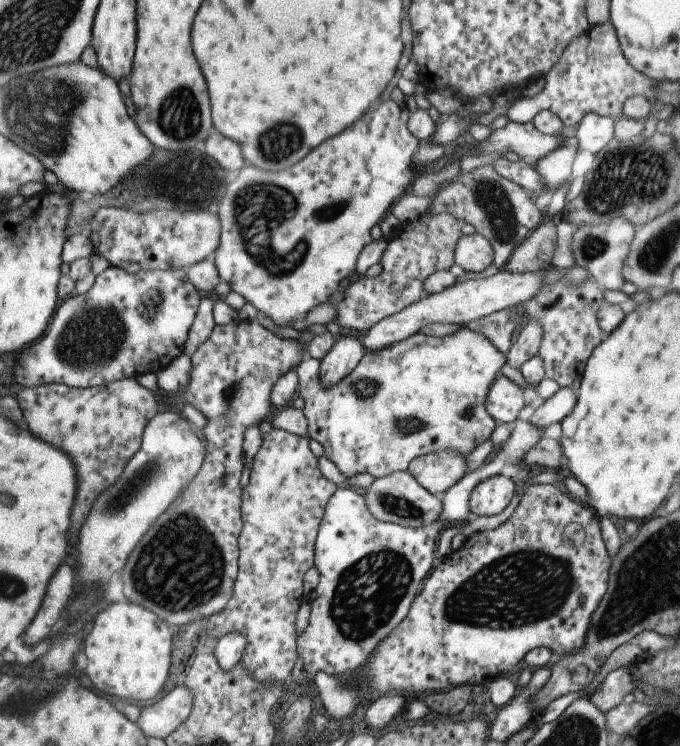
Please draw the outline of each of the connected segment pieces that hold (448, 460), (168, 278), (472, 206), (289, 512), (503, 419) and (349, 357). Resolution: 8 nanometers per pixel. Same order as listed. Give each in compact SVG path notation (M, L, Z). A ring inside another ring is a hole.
M451 451L421 455L409 461L405 472L429 494L441 497L465 474L464 458Z
M109 265L103 272L94 276L94 282L92 286L83 294L75 294L69 296L64 302L61 302L57 309L54 310L52 317L49 319L45 332L31 344L19 351L15 356L15 380L25 386L25 388L31 388L31 386L37 386L37 384L49 384L49 382L55 382L55 384L65 384L68 387L77 387L82 389L85 387L96 387L121 379L136 378L145 373L159 372L162 368L165 368L169 363L177 360L179 354L182 353L183 343L187 338L187 331L193 318L195 318L195 311L197 310L197 304L199 300L199 292L189 282L186 271L184 269L167 269L164 271L147 271L137 274L129 274L119 267Z
M487 164L459 176L437 192L426 212L436 215L440 212L450 212L460 224L472 224L481 236L489 242L494 257L495 268L503 268L509 255L518 247L525 237L539 224L541 218L538 210L520 186L510 180L503 179Z
M272 428L267 431L261 439L260 446L253 457L247 486L242 490L240 502L240 519L242 527L238 536L238 571L232 588L231 598L227 601L225 608L216 615L206 620L206 634L208 636L222 637L230 632L242 632L246 636L246 645L240 658L248 673L257 680L270 683L271 681L287 682L287 676L297 660L296 640L295 640L295 613L301 603L301 577L309 568L314 566L314 540L316 539L317 529L321 522L323 511L329 497L336 491L337 486L327 481L319 472L317 467L317 458L311 453L307 445L307 438L300 437L283 429Z
M499 374L489 387L485 408L497 424L509 425L527 403L527 392Z
M344 332L339 340L327 351L318 366L318 380L327 389L333 387L345 375L356 368L365 350L360 343L360 335Z

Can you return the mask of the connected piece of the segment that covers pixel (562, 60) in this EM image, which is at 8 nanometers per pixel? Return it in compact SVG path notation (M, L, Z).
M611 23L595 25L587 32L576 36L565 47L557 62L544 74L544 86L533 97L520 97L508 106L505 116L516 123L532 122L533 115L540 110L548 110L560 118L565 132L576 129L576 124L587 113L597 113L604 117L618 119L622 116L621 106L624 100L633 95L643 95L652 106L660 107L653 99L656 89L651 85L656 82L633 70L622 55L617 37Z

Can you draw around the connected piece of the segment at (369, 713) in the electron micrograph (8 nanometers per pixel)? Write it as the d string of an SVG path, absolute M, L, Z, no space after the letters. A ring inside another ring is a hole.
M401 693L377 698L370 702L369 707L362 716L362 721L369 728L381 728L394 716L397 716L399 713L402 714L402 710L409 698L411 697Z

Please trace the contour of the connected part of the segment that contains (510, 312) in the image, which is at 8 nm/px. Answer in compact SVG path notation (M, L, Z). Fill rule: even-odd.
M519 307L501 309L468 322L465 326L481 333L495 345L499 352L505 355L511 344L509 338L513 330L518 328L518 315L523 312L524 310Z

